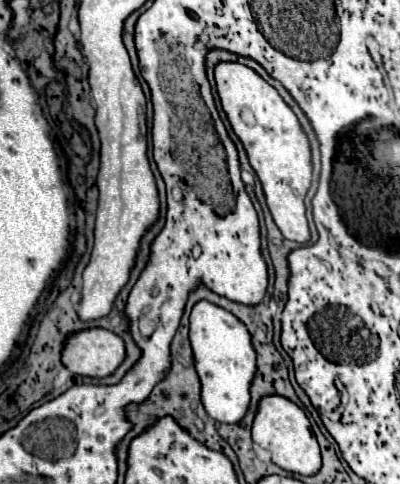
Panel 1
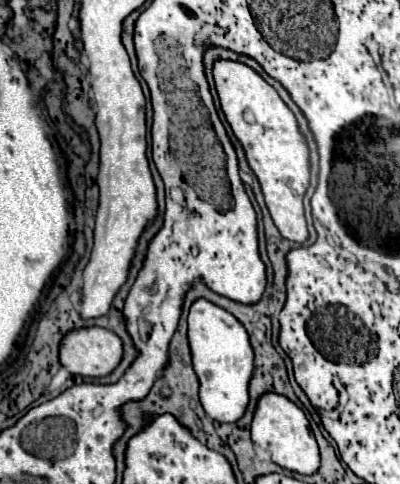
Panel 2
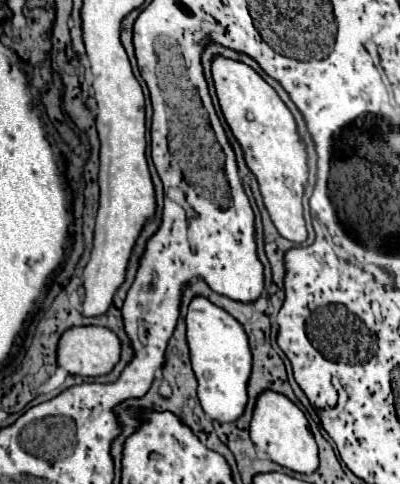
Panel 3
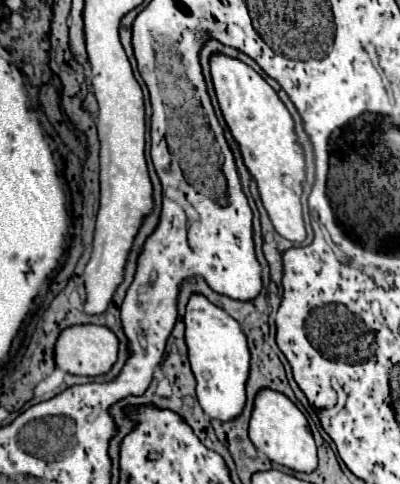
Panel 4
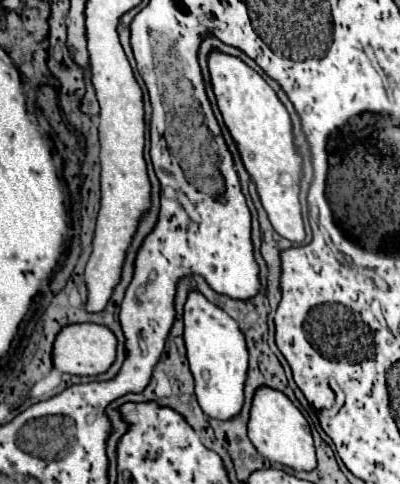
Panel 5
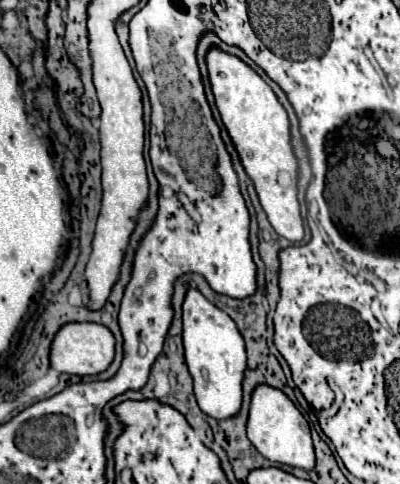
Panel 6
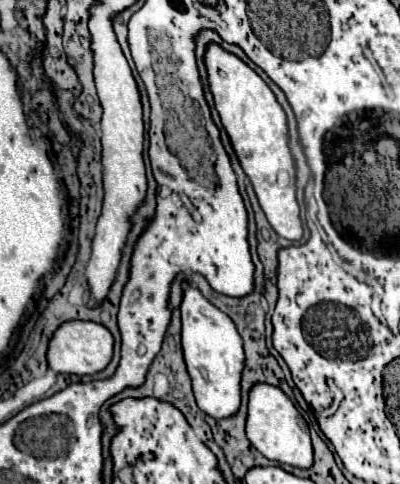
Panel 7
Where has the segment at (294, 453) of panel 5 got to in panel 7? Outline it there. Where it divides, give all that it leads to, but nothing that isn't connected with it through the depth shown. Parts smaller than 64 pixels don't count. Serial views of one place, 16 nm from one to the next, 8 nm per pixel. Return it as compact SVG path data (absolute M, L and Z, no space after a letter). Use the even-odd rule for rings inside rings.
M258 382L250 388L246 436L268 460L298 468L312 466L312 442L310 442L308 424L296 410L296 406L290 402L290 398L276 386Z

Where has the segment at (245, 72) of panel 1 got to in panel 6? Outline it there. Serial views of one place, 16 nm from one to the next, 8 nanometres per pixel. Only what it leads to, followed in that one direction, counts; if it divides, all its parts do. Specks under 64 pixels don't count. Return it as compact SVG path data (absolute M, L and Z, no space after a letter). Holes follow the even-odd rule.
M212 46L206 54L210 88L216 98L216 108L222 122L232 138L238 158L250 176L258 200L268 216L272 228L290 242L300 242L304 236L300 204L296 198L298 180L298 160L290 148L290 126L282 104L278 102L272 88L240 58Z

